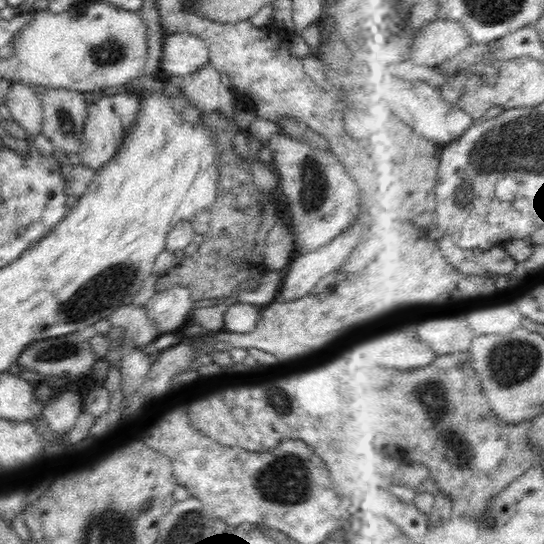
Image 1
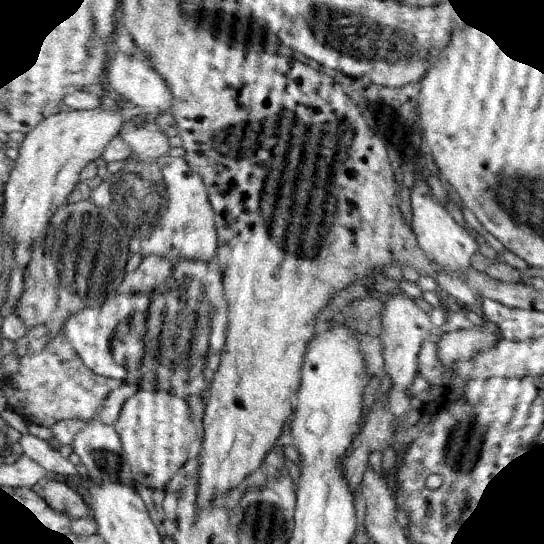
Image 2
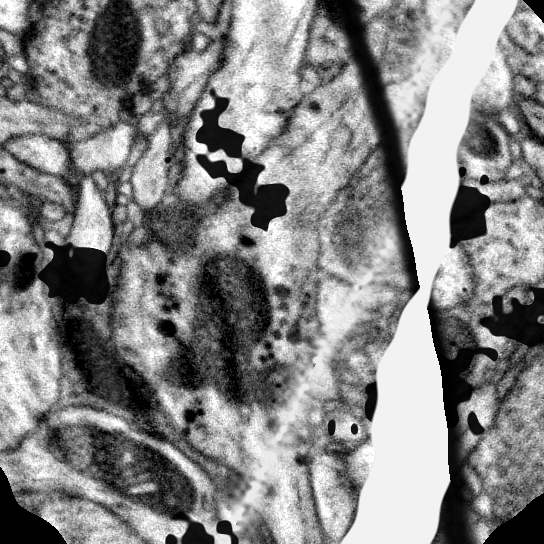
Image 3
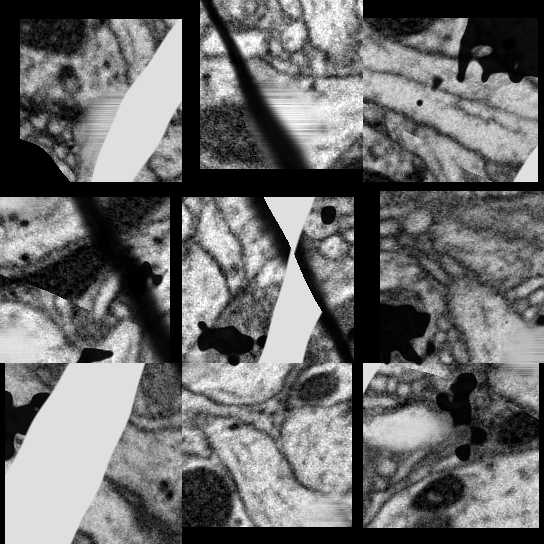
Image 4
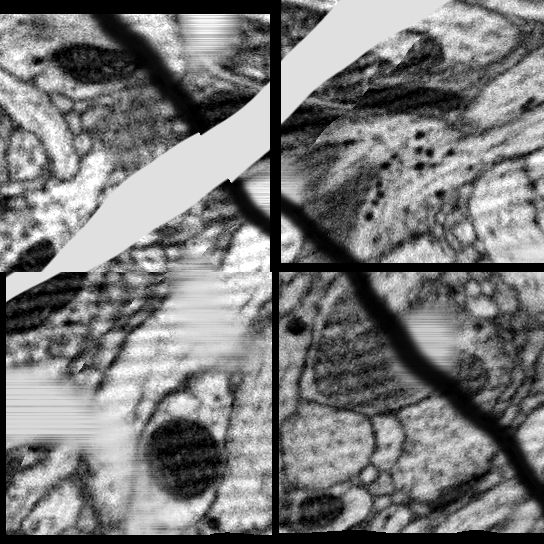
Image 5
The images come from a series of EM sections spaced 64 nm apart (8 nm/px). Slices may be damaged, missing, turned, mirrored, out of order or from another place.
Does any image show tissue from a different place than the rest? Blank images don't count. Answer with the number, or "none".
1

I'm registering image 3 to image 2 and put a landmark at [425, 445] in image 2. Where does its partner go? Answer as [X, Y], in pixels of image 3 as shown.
[151, 48]

